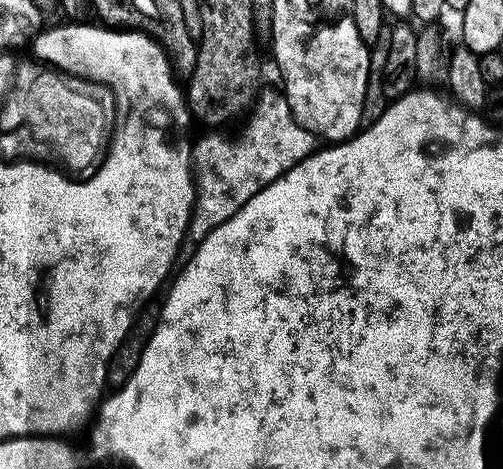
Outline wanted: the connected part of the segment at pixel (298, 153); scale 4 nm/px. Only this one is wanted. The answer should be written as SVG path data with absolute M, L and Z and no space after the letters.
M261 88L250 106L247 117L248 122L245 123L244 130L241 131L237 141L220 133L224 131L208 131L208 134L200 142L197 140L192 146L192 171L196 186L196 202L192 205L192 217L188 220L188 231L184 234L180 250L176 252L177 266L188 265L193 251L196 250L197 245L202 243L202 239L206 239L206 235L210 235L210 231L214 231L214 227L226 223L226 219L233 217L251 197L258 195L258 191L262 191L267 185L274 183L274 179L278 179L283 173L293 169L299 161L305 161L307 157L311 157L313 153L317 152L318 138L316 134L306 131L306 127L298 124L292 114L288 98L279 88Z

